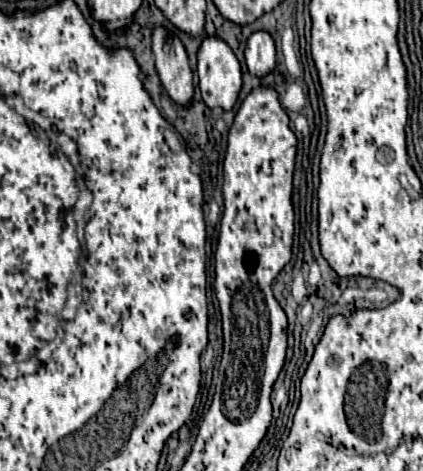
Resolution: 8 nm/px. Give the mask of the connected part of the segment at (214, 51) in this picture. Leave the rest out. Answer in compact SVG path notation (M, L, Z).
M207 35L197 53L201 97L207 107L231 109L241 89L241 67L231 47L217 35Z

